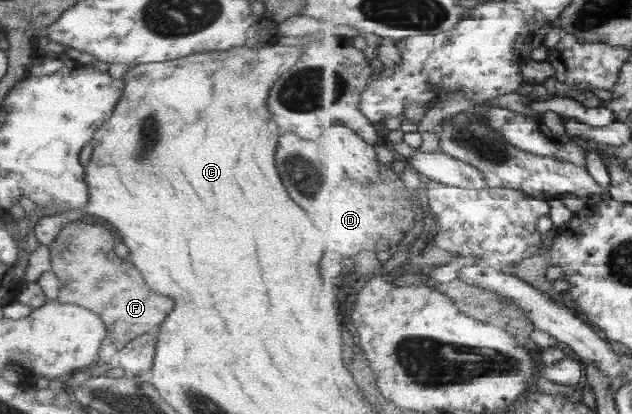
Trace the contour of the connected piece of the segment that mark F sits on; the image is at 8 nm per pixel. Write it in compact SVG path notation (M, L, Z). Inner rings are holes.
M78 219L62 226L47 248L50 272L58 280L56 301L79 305L97 314L106 328L106 336L118 351L133 338L154 332L174 304L170 298L155 294L145 286L130 261L113 253L114 243L113 232Z

